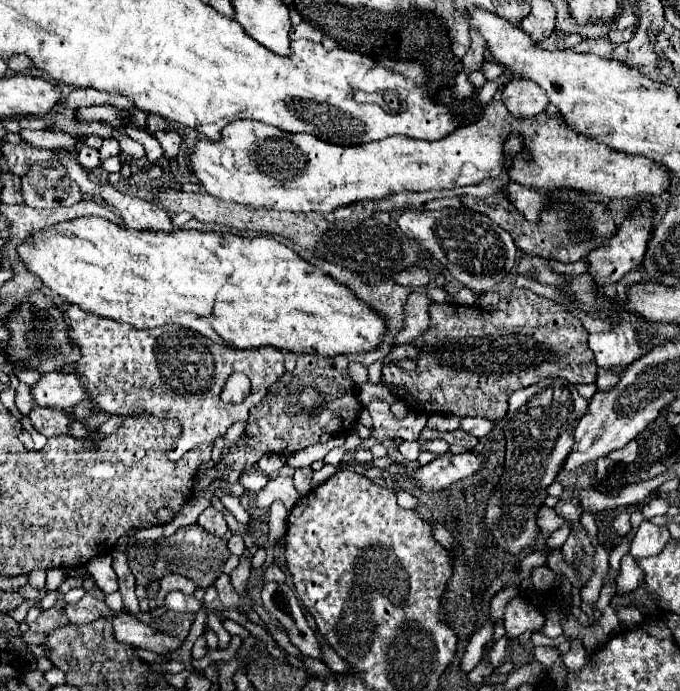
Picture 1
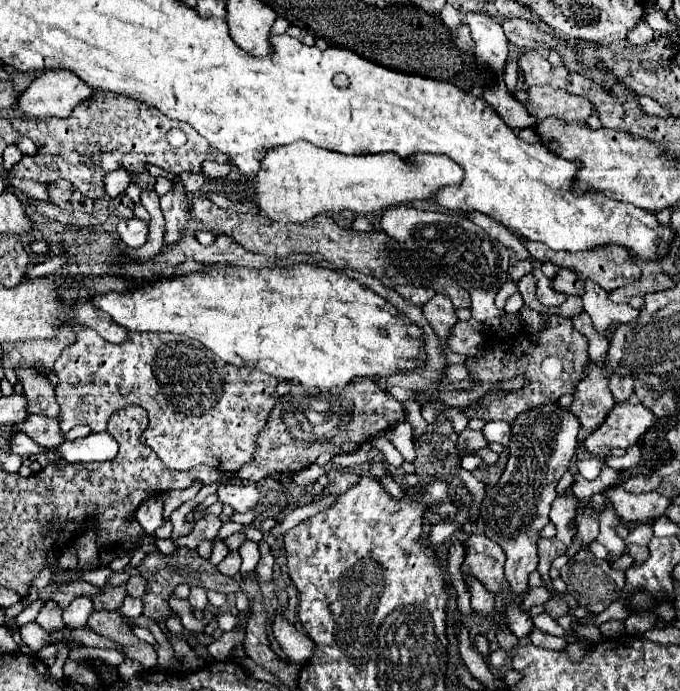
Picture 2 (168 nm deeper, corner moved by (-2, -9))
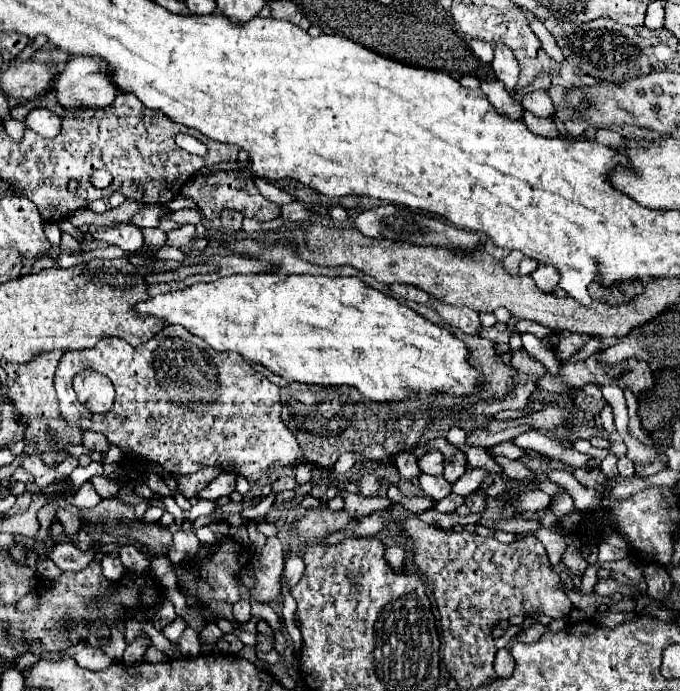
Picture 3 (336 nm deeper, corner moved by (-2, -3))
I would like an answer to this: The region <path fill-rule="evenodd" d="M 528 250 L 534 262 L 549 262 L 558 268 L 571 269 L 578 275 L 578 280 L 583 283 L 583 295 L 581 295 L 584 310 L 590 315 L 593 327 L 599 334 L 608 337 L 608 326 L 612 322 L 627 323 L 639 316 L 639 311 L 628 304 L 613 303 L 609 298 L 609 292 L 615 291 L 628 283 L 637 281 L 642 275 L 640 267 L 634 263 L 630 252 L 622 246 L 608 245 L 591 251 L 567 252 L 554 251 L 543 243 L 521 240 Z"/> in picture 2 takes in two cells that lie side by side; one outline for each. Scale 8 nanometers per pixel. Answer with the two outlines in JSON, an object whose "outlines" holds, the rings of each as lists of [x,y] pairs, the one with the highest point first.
{"outlines":[[[[521,240],[524,247],[528,250],[534,262],[549,262],[558,268],[571,269],[577,275],[583,275],[596,285],[600,286],[603,291],[612,292],[620,287],[626,286],[628,283],[637,281],[642,275],[640,267],[634,263],[634,259],[630,252],[622,246],[608,245],[602,246],[591,251],[567,252],[554,251],[551,247],[547,247],[543,243]]],[[[578,275],[578,280],[583,283],[583,295],[581,295],[584,310],[590,315],[593,327],[599,334],[608,337],[608,326],[612,322],[627,323],[639,316],[639,311],[628,304],[613,303],[609,298],[609,292],[591,279]]]]}

